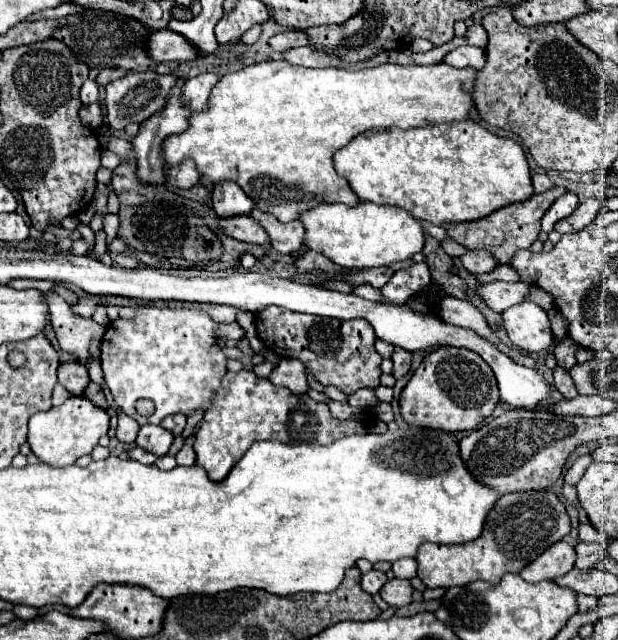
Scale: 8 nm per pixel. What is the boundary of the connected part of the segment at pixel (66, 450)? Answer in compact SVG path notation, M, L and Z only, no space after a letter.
M70 396L68 402L62 406L50 408L48 412L38 412L28 422L28 444L32 452L38 456L38 460L50 464L50 466L68 466L74 464L80 456L86 456L92 452L92 448L98 444L100 436L104 436L110 428L110 416L106 410L92 406L88 398Z

